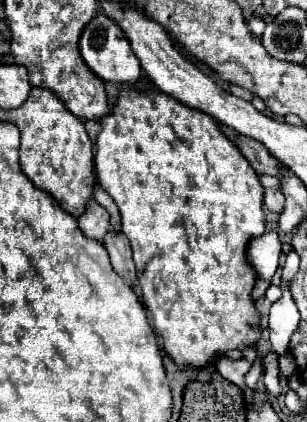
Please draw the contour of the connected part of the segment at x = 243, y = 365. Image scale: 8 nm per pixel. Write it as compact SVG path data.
M225 357L225 359L219 359L219 361L217 361L217 371L219 371L225 379L233 381L235 385L239 385L239 387L243 389L247 403L251 403L251 391L245 389L245 385L243 385L243 375L249 371L249 367L251 367L251 363L249 363L245 357L241 357L241 359L227 359L227 357Z

